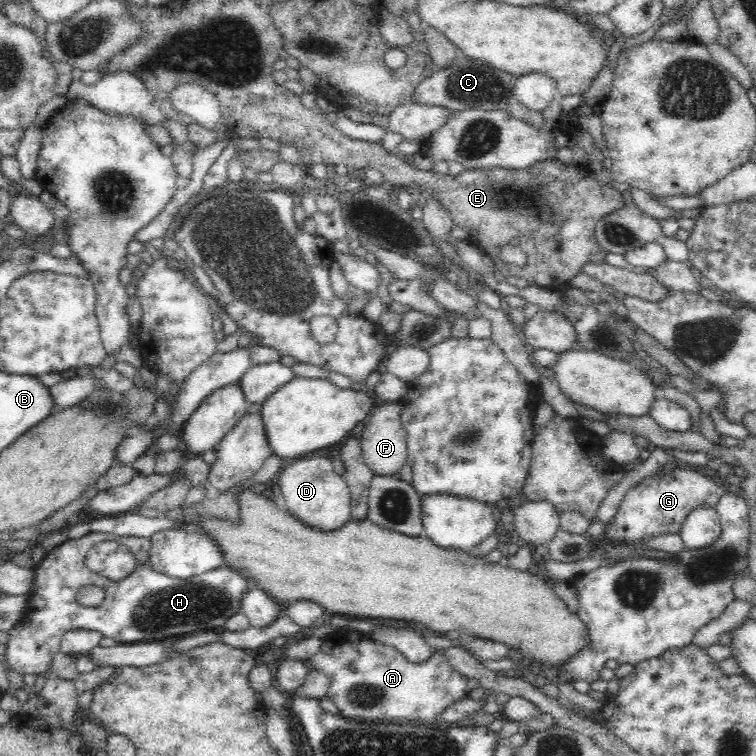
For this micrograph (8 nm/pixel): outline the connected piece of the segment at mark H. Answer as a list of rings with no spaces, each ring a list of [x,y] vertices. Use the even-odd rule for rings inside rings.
[[[89,533],[80,538],[66,538],[64,541],[56,544],[54,548],[47,550],[44,558],[34,569],[34,582],[32,588],[27,594],[28,598],[24,612],[18,624],[14,624],[8,632],[8,640],[5,643],[3,667],[6,670],[13,670],[18,674],[38,674],[50,670],[50,665],[54,660],[55,654],[59,652],[59,643],[66,632],[71,629],[94,630],[102,637],[114,639],[120,643],[136,643],[139,641],[160,641],[168,637],[178,636],[188,633],[205,633],[211,630],[221,630],[226,620],[239,610],[239,600],[248,583],[253,580],[247,580],[237,572],[220,567],[215,570],[198,574],[192,578],[179,579],[166,576],[164,573],[154,571],[150,565],[150,551],[152,541],[150,538],[138,536],[116,536],[112,534]],[[98,542],[118,542],[124,546],[133,556],[136,567],[130,574],[124,578],[114,580],[106,578],[90,571],[84,564],[88,552],[94,549]],[[84,586],[97,586],[104,591],[104,598],[96,606],[84,606],[78,603],[78,590]]]

